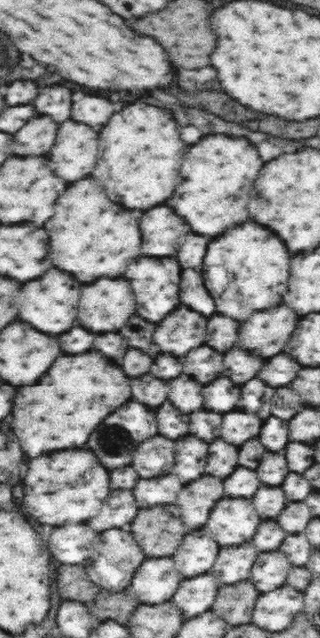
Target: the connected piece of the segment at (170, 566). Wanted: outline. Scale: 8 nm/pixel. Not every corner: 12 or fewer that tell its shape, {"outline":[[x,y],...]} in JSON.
{"outline":[[170,557],[146,559],[132,579],[142,603],[177,592],[180,575]]}

